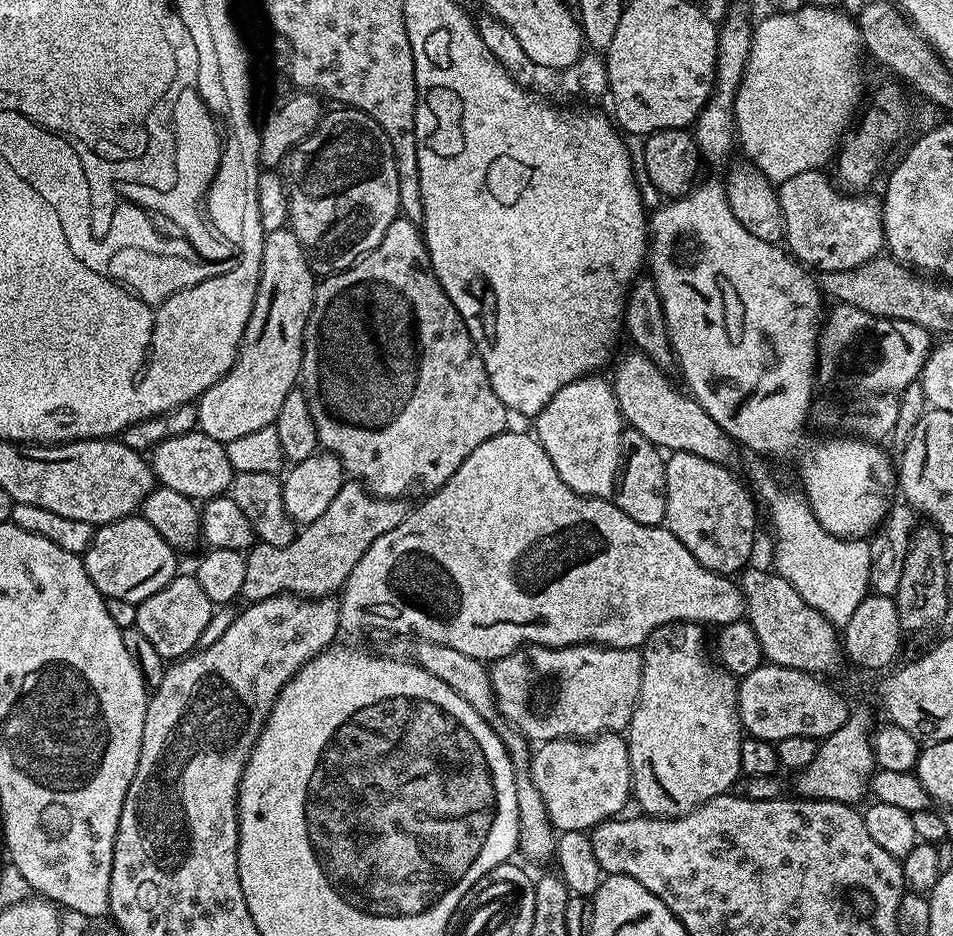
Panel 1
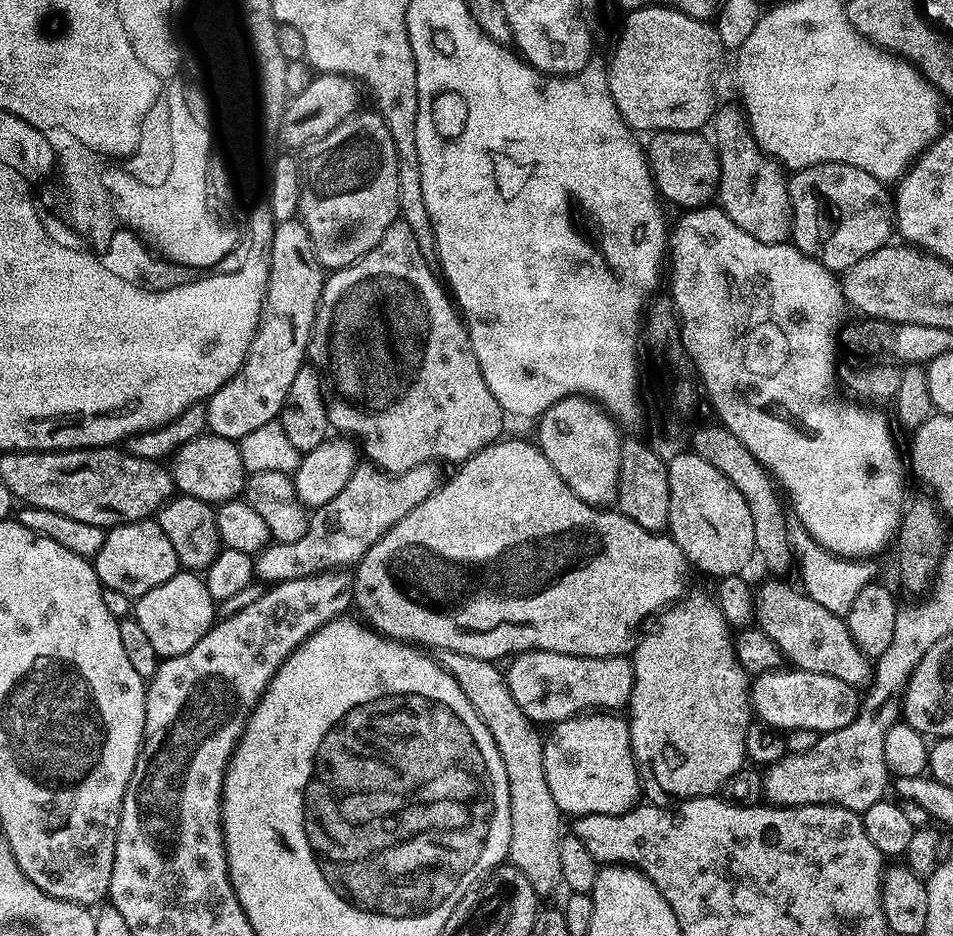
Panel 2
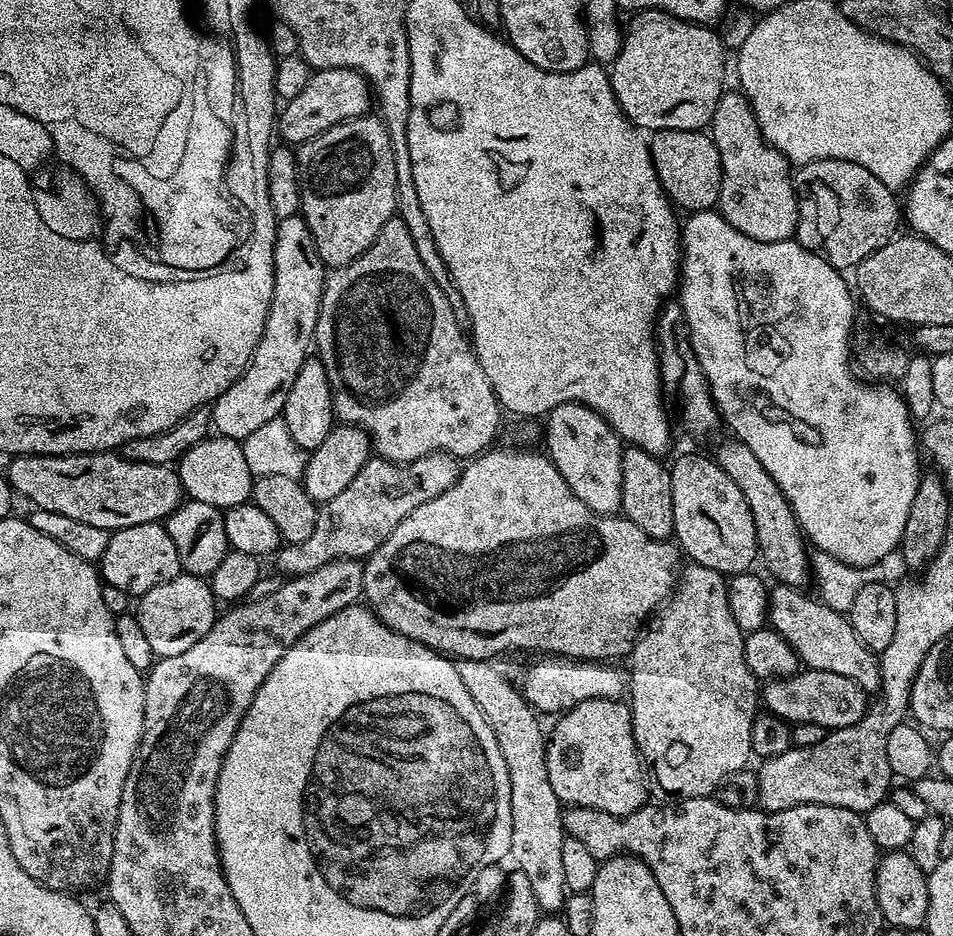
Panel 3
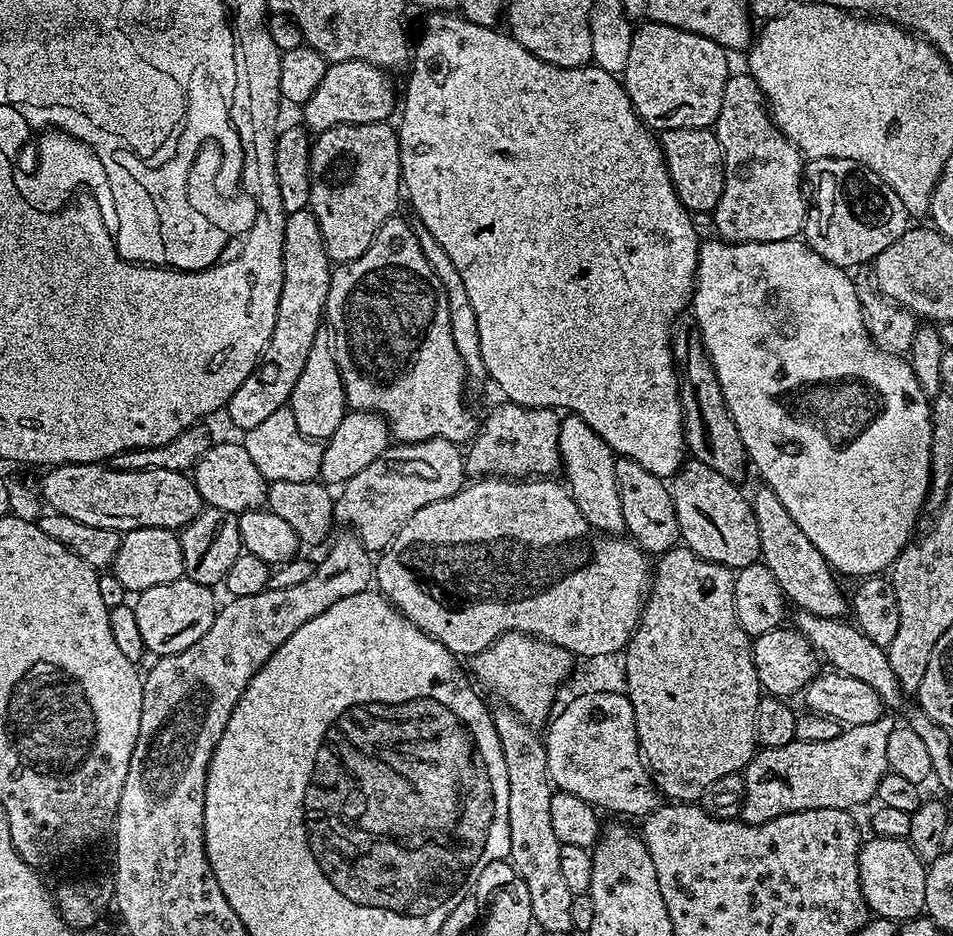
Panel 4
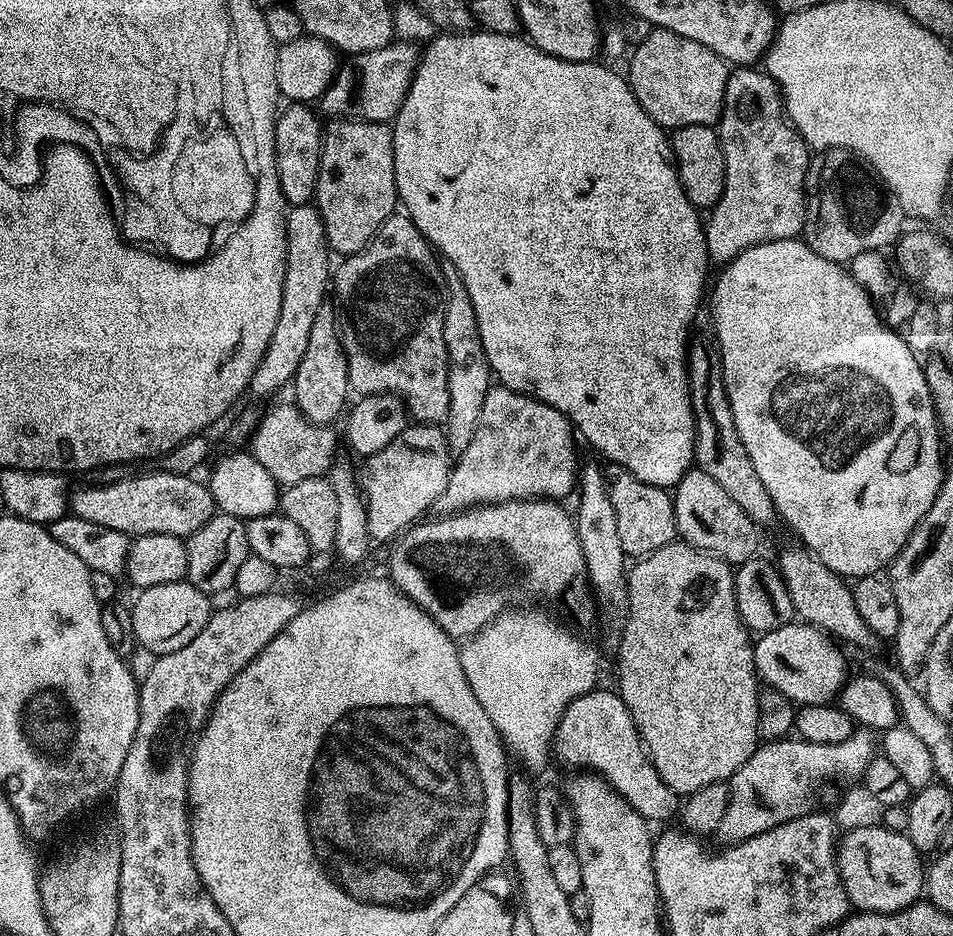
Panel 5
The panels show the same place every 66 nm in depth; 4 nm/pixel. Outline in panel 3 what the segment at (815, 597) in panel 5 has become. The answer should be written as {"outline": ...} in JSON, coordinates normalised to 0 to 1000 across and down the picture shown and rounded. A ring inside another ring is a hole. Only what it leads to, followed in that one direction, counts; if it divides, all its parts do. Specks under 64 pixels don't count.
{"outline":[[[771,468],[763,469],[752,479],[749,490],[756,501],[770,511],[774,524],[779,524],[779,532],[783,532],[783,541],[787,541],[796,597],[800,603],[802,598],[803,605],[810,610],[811,621],[828,624],[830,628],[844,626],[850,620],[850,585],[829,536],[821,528],[816,515],[808,511],[804,498],[795,494],[791,481],[787,481],[783,472]]]}

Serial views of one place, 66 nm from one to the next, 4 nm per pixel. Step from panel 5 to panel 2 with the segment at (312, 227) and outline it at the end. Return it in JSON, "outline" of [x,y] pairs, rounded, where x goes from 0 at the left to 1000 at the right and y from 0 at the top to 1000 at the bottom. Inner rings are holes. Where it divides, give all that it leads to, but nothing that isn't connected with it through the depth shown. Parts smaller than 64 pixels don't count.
{"outline":[[[314,233],[293,236],[286,243],[285,261],[281,264],[281,304],[277,315],[275,335],[262,374],[256,378],[256,390],[250,395],[250,400],[246,400],[246,404],[241,404],[241,408],[237,408],[237,412],[233,412],[216,428],[217,460],[221,465],[252,472],[263,460],[271,459],[273,455],[289,450],[293,446],[300,421],[308,409],[313,395],[320,392],[332,328],[340,309],[341,298],[341,287],[337,286],[332,278],[319,238]]]}

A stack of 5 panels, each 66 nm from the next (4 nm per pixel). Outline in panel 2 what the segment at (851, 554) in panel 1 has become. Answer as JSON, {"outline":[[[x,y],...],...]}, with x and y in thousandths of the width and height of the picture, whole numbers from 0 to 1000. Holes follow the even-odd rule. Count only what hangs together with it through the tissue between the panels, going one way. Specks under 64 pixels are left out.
{"outline":[[[842,562],[832,563],[829,568],[835,609],[838,609],[843,631],[854,639],[860,647],[872,655],[888,658],[901,632],[916,619],[912,599],[902,596],[884,595],[866,585]]]}

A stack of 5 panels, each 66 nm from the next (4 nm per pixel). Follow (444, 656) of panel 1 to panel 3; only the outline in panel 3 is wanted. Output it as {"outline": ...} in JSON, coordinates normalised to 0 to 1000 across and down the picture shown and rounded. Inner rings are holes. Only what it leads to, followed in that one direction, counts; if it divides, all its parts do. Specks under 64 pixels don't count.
{"outline":[[[516,705],[477,706],[481,724],[485,724],[489,737],[493,737],[493,746],[497,746],[497,754],[506,759],[506,767],[518,780],[527,814],[531,814],[535,831],[536,918],[541,918],[540,926],[552,934],[563,971],[571,976],[583,976],[591,971],[594,960],[594,937],[590,929],[590,900],[594,890],[590,860],[586,848],[581,848],[581,840],[577,840],[573,823],[573,778],[567,775],[562,757],[551,750],[549,738],[535,731],[518,710]]]}

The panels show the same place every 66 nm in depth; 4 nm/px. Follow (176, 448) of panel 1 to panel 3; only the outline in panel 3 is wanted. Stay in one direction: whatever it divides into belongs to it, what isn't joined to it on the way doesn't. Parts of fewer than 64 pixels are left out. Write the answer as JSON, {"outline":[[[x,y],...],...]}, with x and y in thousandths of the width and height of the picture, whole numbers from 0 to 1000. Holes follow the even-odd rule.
{"outline":[[[230,464],[219,465],[217,470],[208,472],[208,476],[199,476],[187,494],[189,518],[193,520],[196,533],[216,536],[232,545],[261,537],[267,510],[258,496],[255,479],[253,471]]]}

